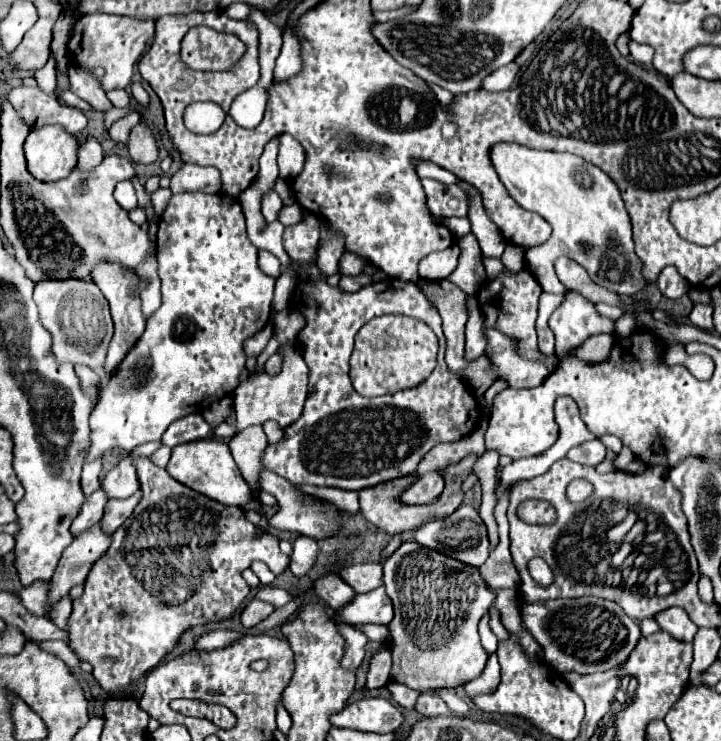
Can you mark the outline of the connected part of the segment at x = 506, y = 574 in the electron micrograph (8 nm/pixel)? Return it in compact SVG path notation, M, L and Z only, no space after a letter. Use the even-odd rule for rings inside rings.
M497 506L496 522L500 539L499 546L489 554L487 562L479 568L479 574L485 578L487 586L491 586L493 592L499 588L515 588L519 582L519 574L513 568L513 560L509 554L509 523L506 512L505 506L499 506L499 508ZM500 511L502 514L498 513Z

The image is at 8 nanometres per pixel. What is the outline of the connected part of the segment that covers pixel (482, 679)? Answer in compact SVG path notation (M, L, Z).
M497 654L489 656L487 668L481 672L479 678L473 678L473 680L461 684L461 688L467 694L467 698L473 698L475 694L489 694L497 686L499 686L499 662L497 662Z

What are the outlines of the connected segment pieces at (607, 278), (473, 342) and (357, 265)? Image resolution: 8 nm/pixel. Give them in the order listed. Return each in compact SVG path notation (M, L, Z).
M495 144L491 150L491 160L509 194L523 208L543 216L553 228L551 238L543 246L530 248L525 254L525 268L543 288L536 320L539 352L543 352L543 356L553 356L555 336L549 332L547 320L563 302L565 286L559 282L553 268L555 258L549 258L549 254L575 260L587 270L595 284L621 296L633 296L645 288L645 280L641 276L641 260L633 248L631 220L617 184L603 170L575 154L533 150L519 144Z
M469 296L467 300L467 308L469 308L469 322L467 322L467 344L465 344L465 356L467 360L475 360L485 352L485 316L479 310L479 302L475 296Z
M345 254L339 264L341 264L339 266L341 276L357 276L357 274L361 274L361 270L365 266L365 260L359 258L359 256L353 256L353 254Z

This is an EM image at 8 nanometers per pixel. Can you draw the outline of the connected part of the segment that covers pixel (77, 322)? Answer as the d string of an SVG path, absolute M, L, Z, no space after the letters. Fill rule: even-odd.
M43 280L35 284L35 302L43 326L53 336L53 354L59 362L87 364L93 370L105 364L107 346L113 336L111 314L105 296L95 282L87 280Z

